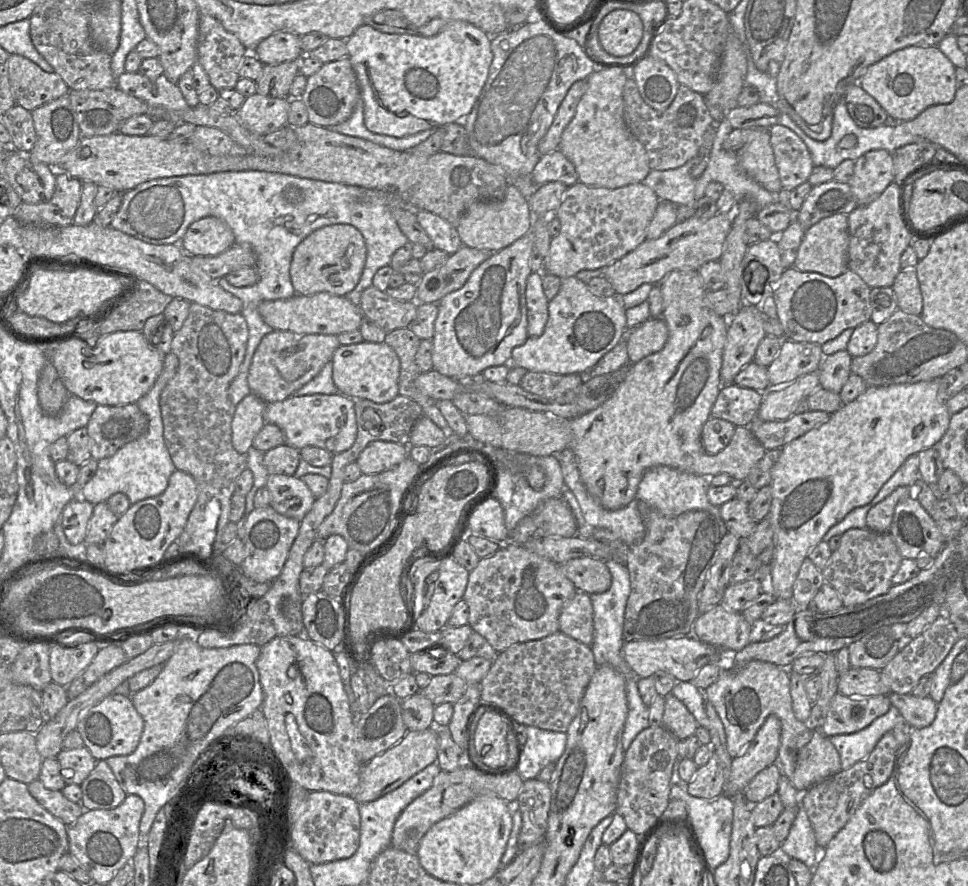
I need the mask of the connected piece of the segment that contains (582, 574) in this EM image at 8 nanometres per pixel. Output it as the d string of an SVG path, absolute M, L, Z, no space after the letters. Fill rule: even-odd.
M574 558L560 564L560 568L577 590L588 595L605 592L611 585L611 573L603 560Z

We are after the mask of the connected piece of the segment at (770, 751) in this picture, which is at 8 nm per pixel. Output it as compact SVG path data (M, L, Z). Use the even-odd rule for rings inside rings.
M770 715L742 753L732 759L726 780L726 795L742 795L746 786L763 769L777 763L781 737L781 722Z

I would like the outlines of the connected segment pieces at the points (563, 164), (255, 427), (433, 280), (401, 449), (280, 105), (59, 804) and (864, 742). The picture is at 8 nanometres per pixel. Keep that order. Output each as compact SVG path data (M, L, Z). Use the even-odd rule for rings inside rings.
M557 149L540 157L533 169L532 180L537 186L558 181L570 187L578 182L578 175L574 165Z
M253 392L236 405L232 420L232 445L240 454L247 454L255 436L264 426L267 403Z
M461 246L442 265L422 275L415 301L438 303L445 295L462 288L471 273L492 253L494 252Z
M376 440L370 442L356 460L362 474L378 474L389 470L409 457L407 446Z
M255 93L245 98L236 117L251 132L270 134L288 124L290 97L272 98Z
M40 779L28 784L30 794L65 825L73 825L84 812L80 803L68 800L61 791L46 788Z
M891 705L886 714L876 718L864 729L828 737L840 755L841 769L846 770L867 758L879 740L893 730L900 716L902 716L900 711Z

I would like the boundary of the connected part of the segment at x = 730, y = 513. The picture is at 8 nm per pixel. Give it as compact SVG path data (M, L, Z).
M733 498L721 505L719 510L728 532L739 539L747 539L753 533L757 522L749 515L748 503Z

